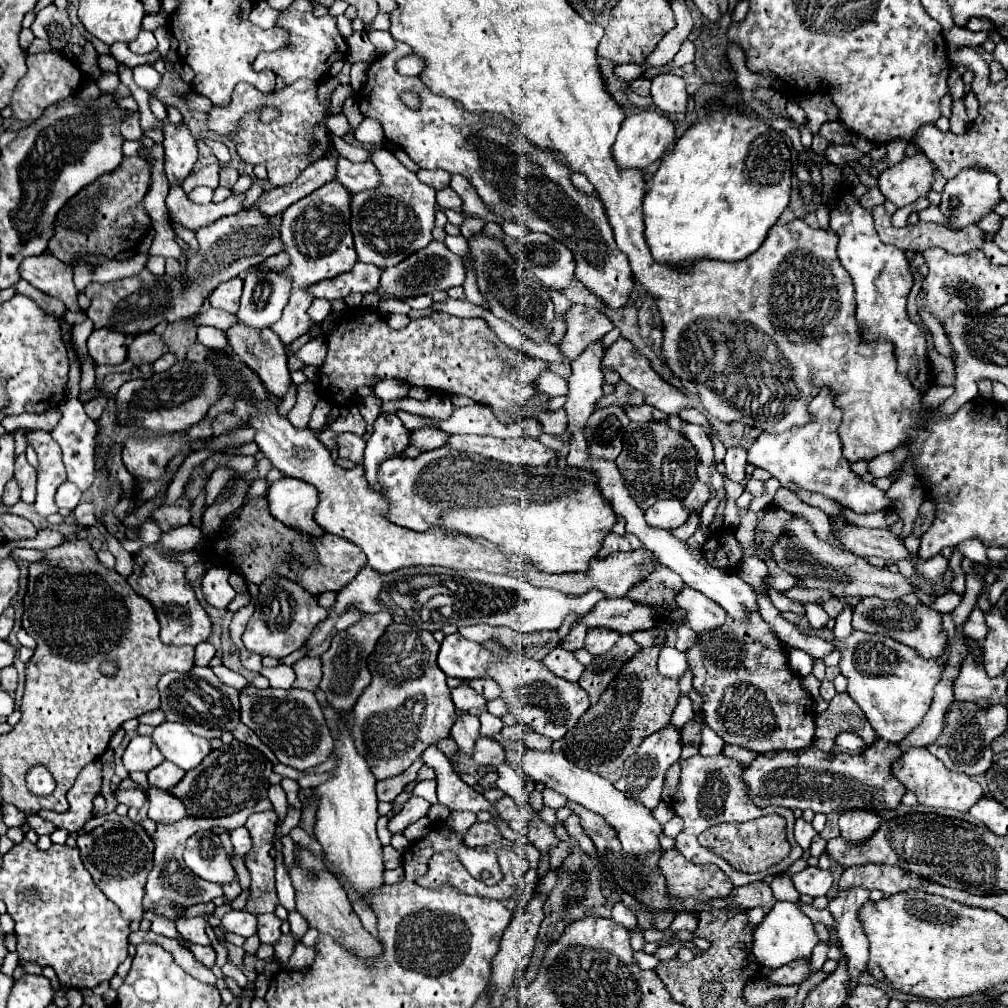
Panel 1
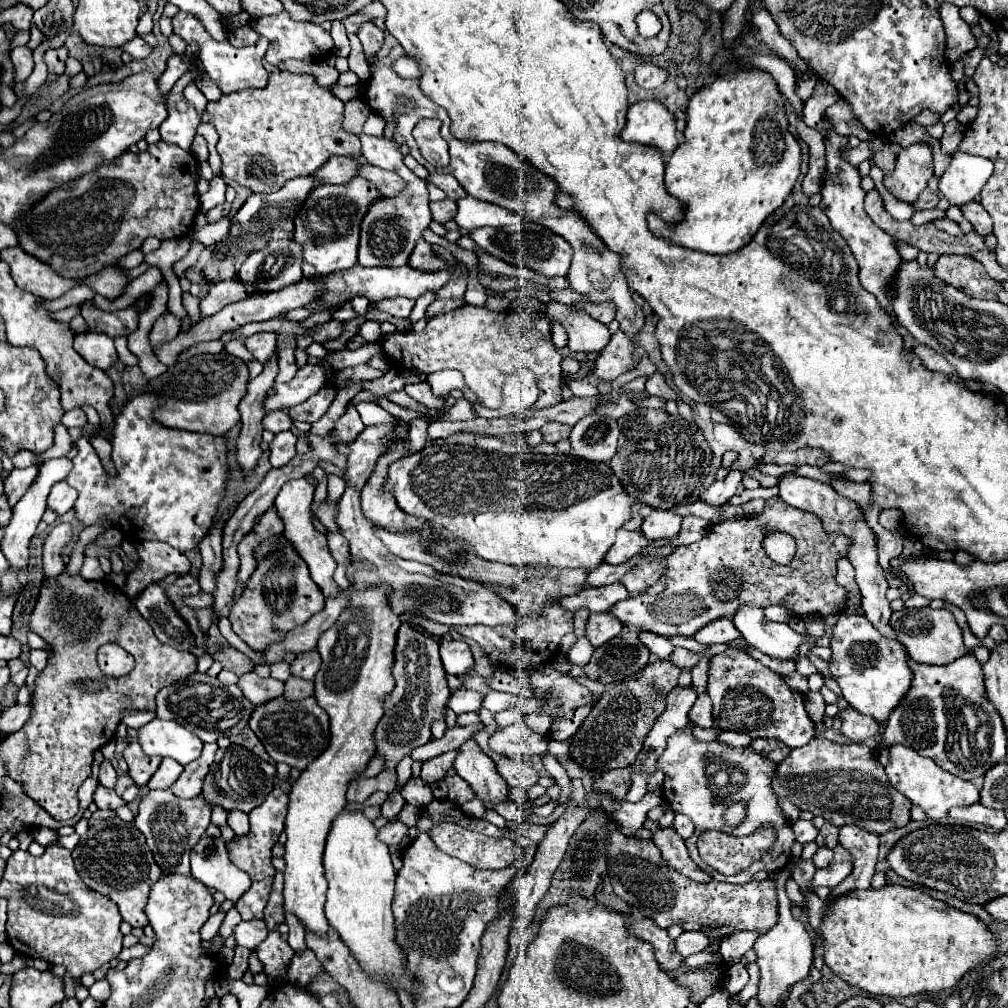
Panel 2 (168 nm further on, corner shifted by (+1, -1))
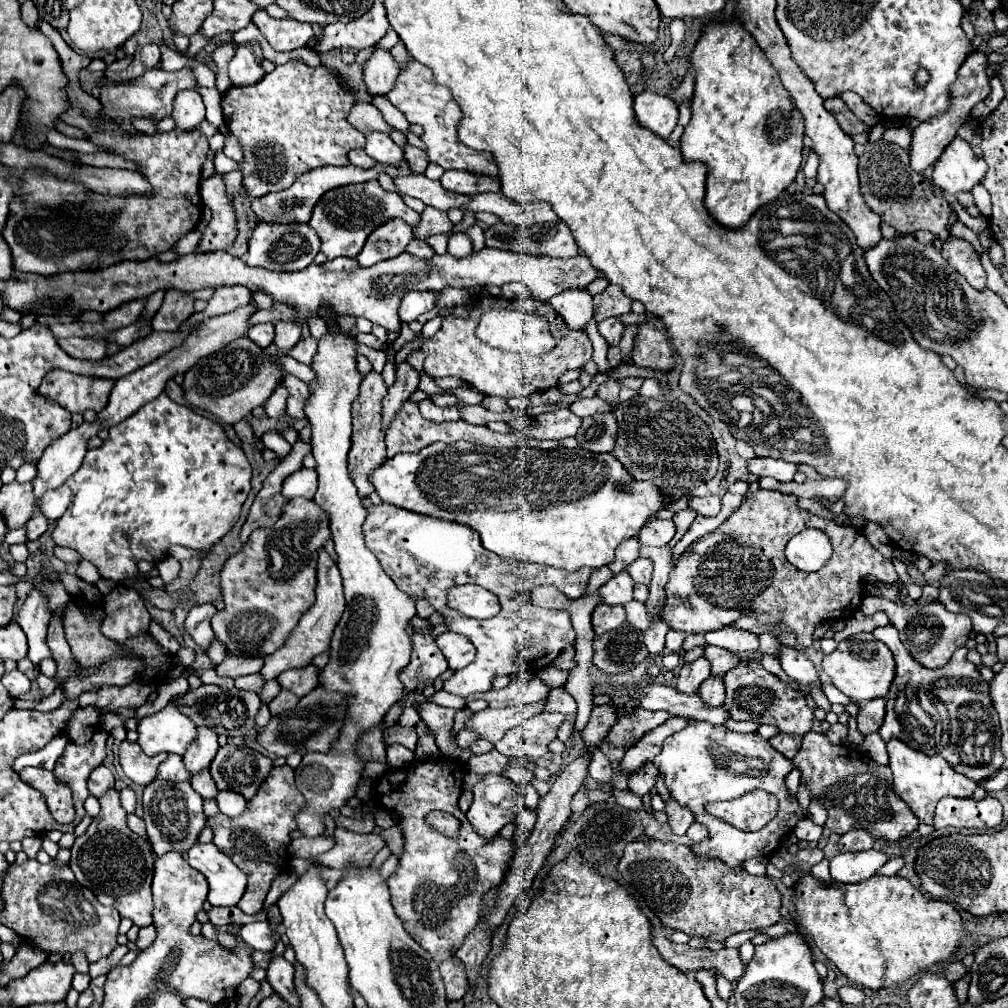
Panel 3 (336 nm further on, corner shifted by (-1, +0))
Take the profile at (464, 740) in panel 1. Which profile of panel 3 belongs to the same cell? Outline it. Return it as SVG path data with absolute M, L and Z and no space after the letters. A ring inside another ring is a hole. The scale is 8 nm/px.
M483 774L473 786L473 804L467 812L471 826L485 838L493 838L499 830L513 822L513 816L523 808L519 788L503 774Z

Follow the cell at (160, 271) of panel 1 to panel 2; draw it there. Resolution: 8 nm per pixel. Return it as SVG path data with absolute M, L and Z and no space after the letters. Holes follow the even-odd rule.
M151 266L145 273L132 280L127 286L127 290L115 300L96 294L91 300L92 303L105 312L115 312L125 309L133 304L143 293L152 292L162 281L163 275L158 267Z

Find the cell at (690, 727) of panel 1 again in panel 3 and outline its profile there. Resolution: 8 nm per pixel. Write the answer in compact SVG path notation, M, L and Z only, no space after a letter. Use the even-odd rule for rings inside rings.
M709 676L701 688L699 688L699 696L701 700L711 706L711 708L719 708L723 704L723 676Z

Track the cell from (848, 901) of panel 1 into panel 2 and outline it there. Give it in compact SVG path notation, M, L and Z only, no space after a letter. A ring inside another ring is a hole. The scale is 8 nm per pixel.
M845 825L839 831L839 843L853 855L853 873L839 883L833 891L831 897L849 893L853 889L869 889L871 887L871 877L875 875L875 863L877 863L877 853L879 853L879 835L873 835L865 829L859 829L855 825Z

